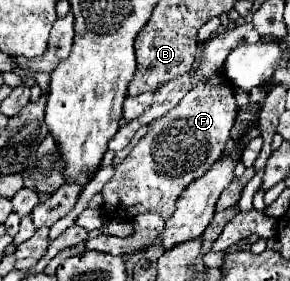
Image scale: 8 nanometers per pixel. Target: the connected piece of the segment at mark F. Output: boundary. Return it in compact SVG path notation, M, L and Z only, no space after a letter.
M244 23L208 39L198 67L192 69L192 89L172 111L148 123L148 133L138 141L128 157L116 165L114 177L104 185L104 211L108 215L114 213L114 217L132 221L136 215L156 209L164 219L168 219L174 213L178 195L220 159L238 115L234 91L226 79L222 79L220 69L226 59L226 51L230 51L238 39L250 39L250 43L256 43L260 35L254 31L252 23Z

